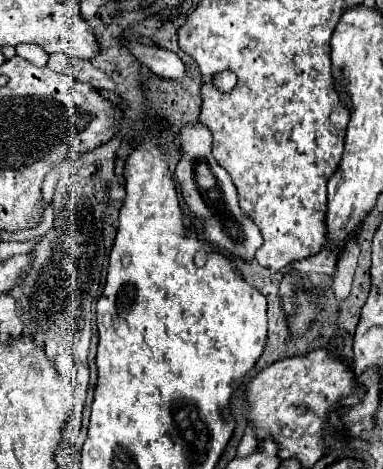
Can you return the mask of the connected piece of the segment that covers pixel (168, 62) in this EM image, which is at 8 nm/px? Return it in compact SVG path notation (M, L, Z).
M125 42L127 48L137 56L137 60L149 66L157 76L163 78L183 78L187 76L187 64L171 50L163 50L157 46L143 46L135 42Z

